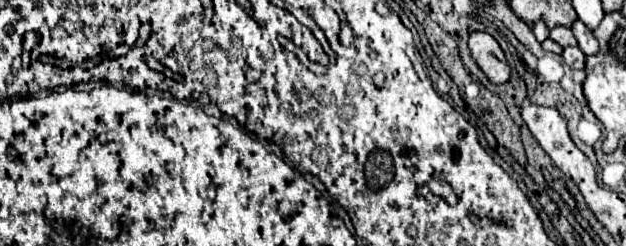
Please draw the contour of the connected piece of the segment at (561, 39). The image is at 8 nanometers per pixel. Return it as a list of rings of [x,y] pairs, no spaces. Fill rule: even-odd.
[[[555,27],[555,29],[551,29],[551,35],[549,35],[549,39],[553,39],[555,43],[559,43],[561,47],[577,45],[577,41],[575,41],[575,37],[573,37],[571,29],[567,29],[567,27]]]

